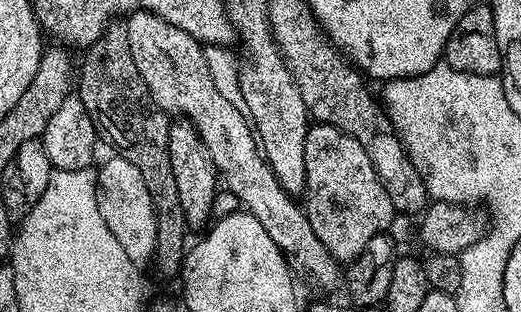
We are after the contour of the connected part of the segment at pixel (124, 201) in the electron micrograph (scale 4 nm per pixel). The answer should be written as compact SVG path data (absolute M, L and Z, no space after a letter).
M119 154L113 158L96 171L100 213L130 260L139 265L149 264L156 249L156 213L152 197L148 194L148 185L144 185L144 177L140 177L140 169L136 169L132 161Z

